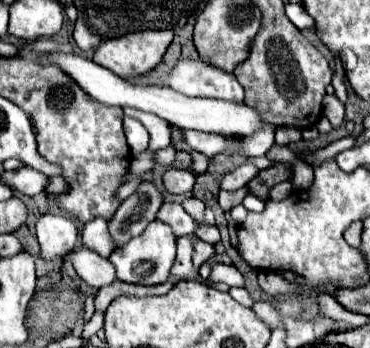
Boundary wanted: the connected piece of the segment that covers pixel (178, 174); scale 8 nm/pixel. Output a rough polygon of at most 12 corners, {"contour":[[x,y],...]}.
{"contour":[[170,168],[164,186],[172,194],[190,194],[194,174]]}

